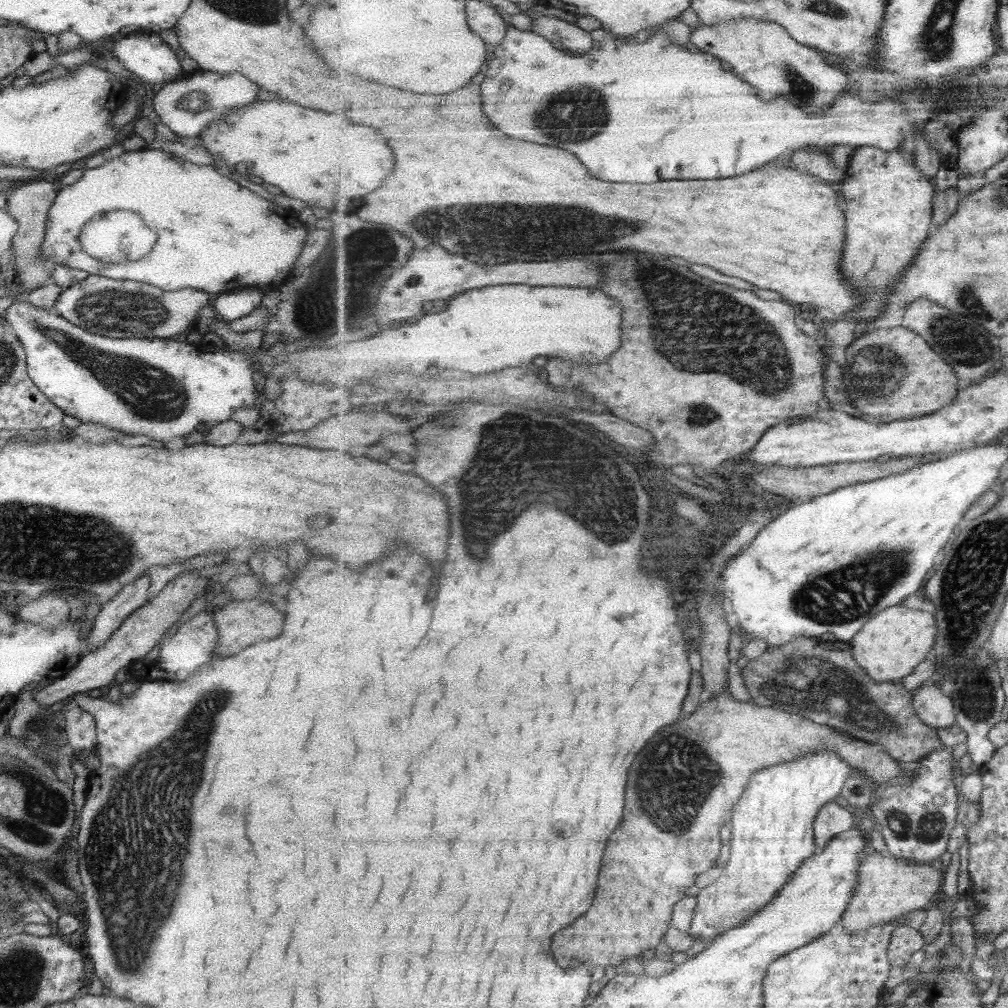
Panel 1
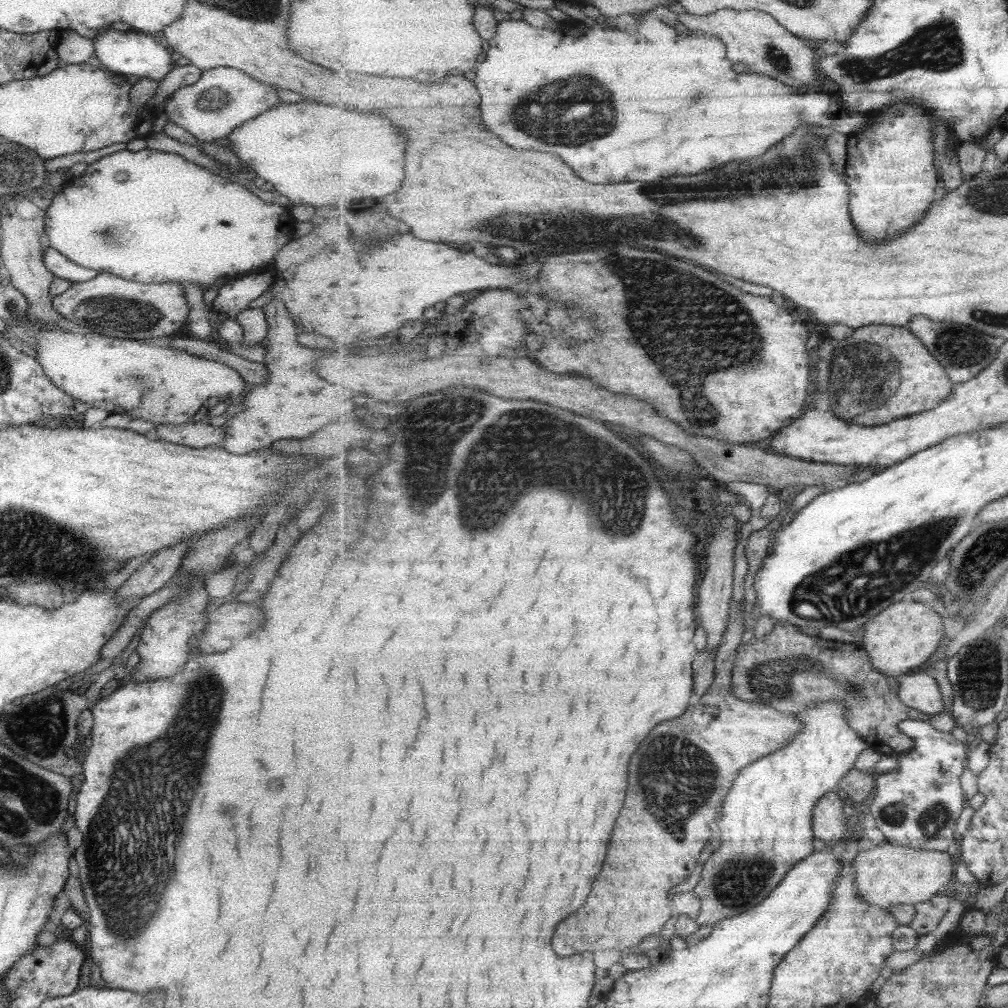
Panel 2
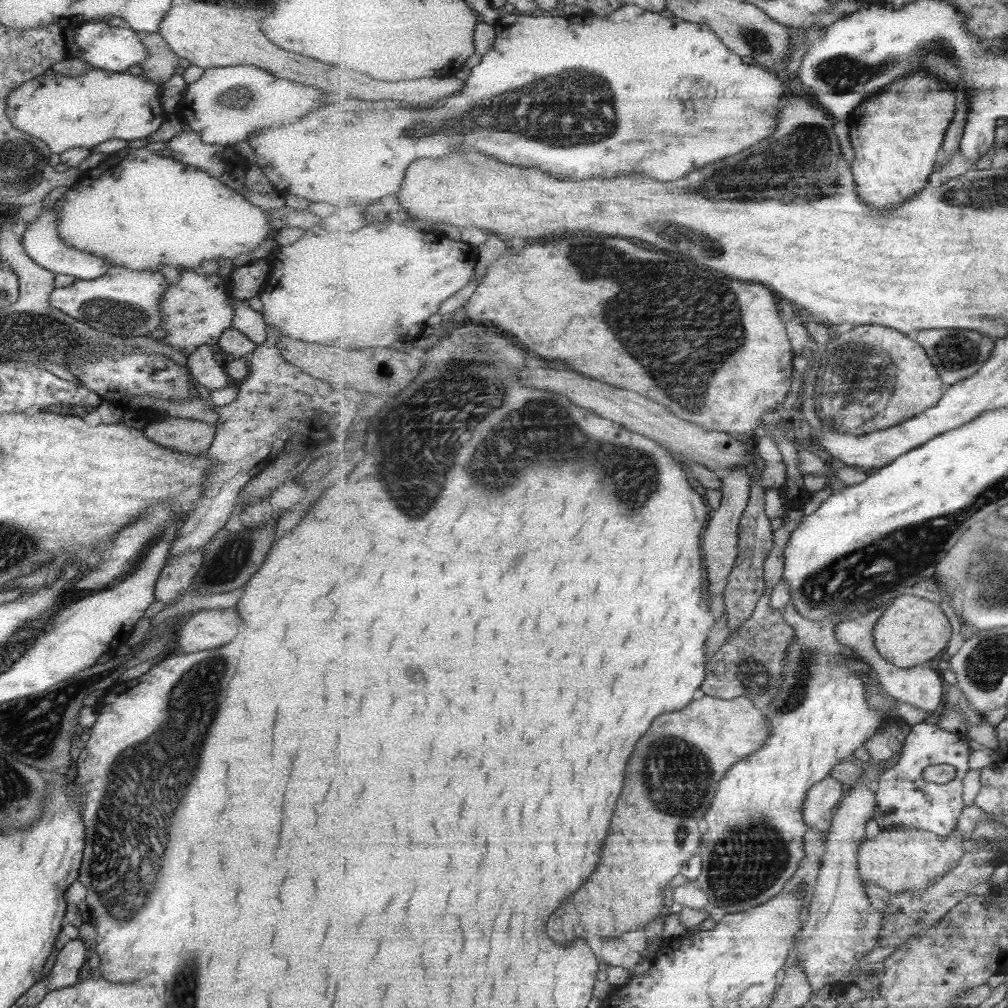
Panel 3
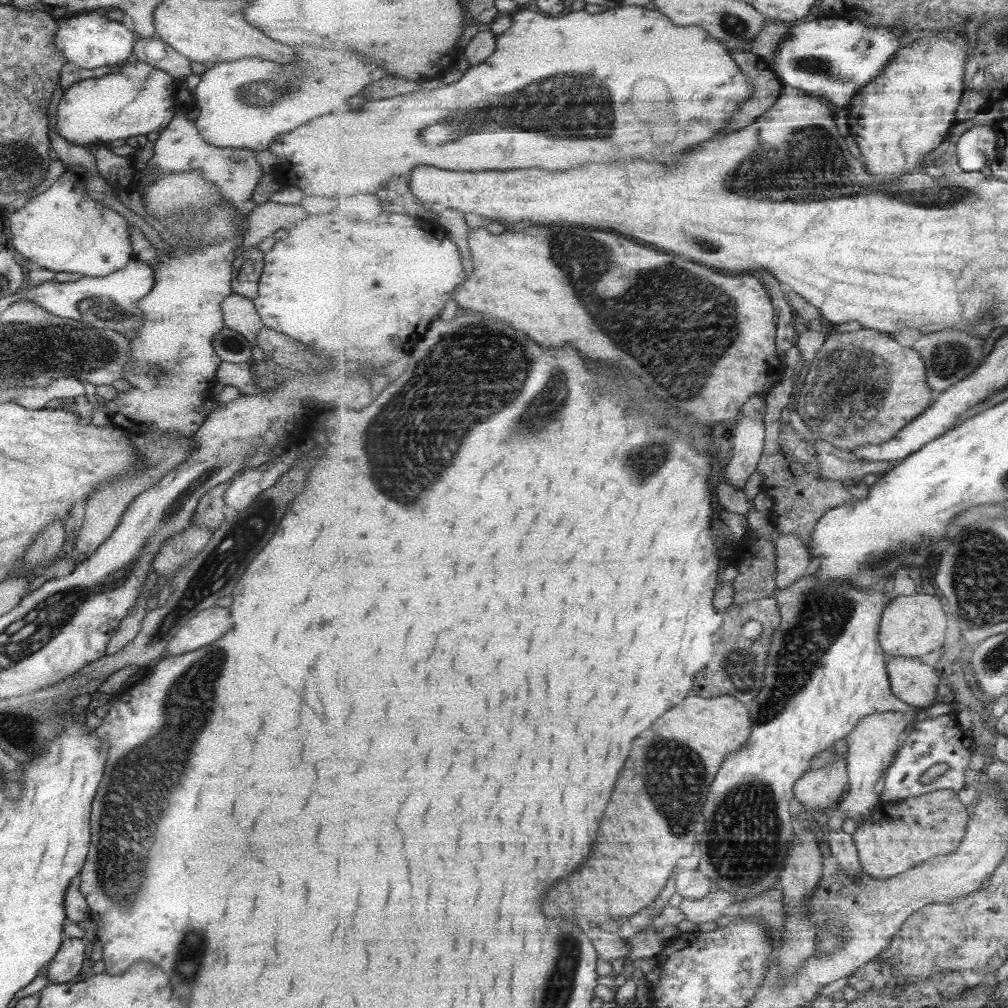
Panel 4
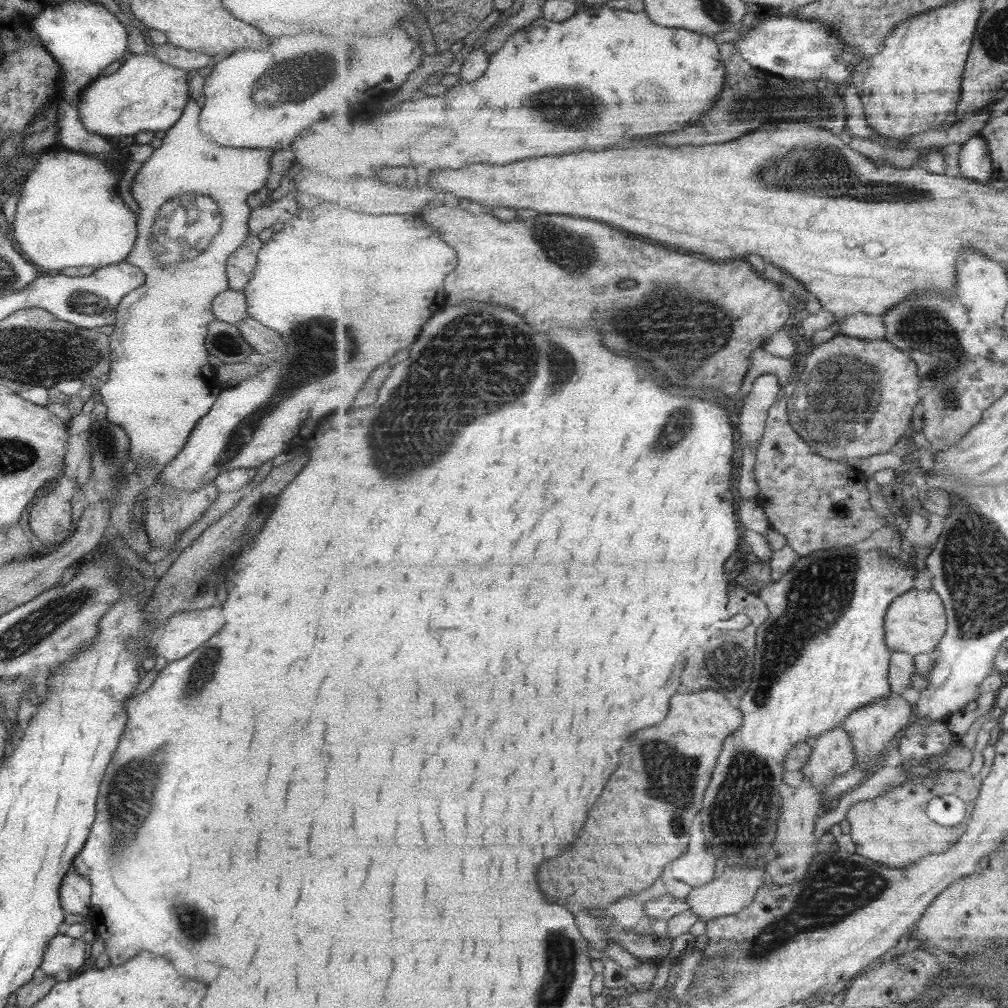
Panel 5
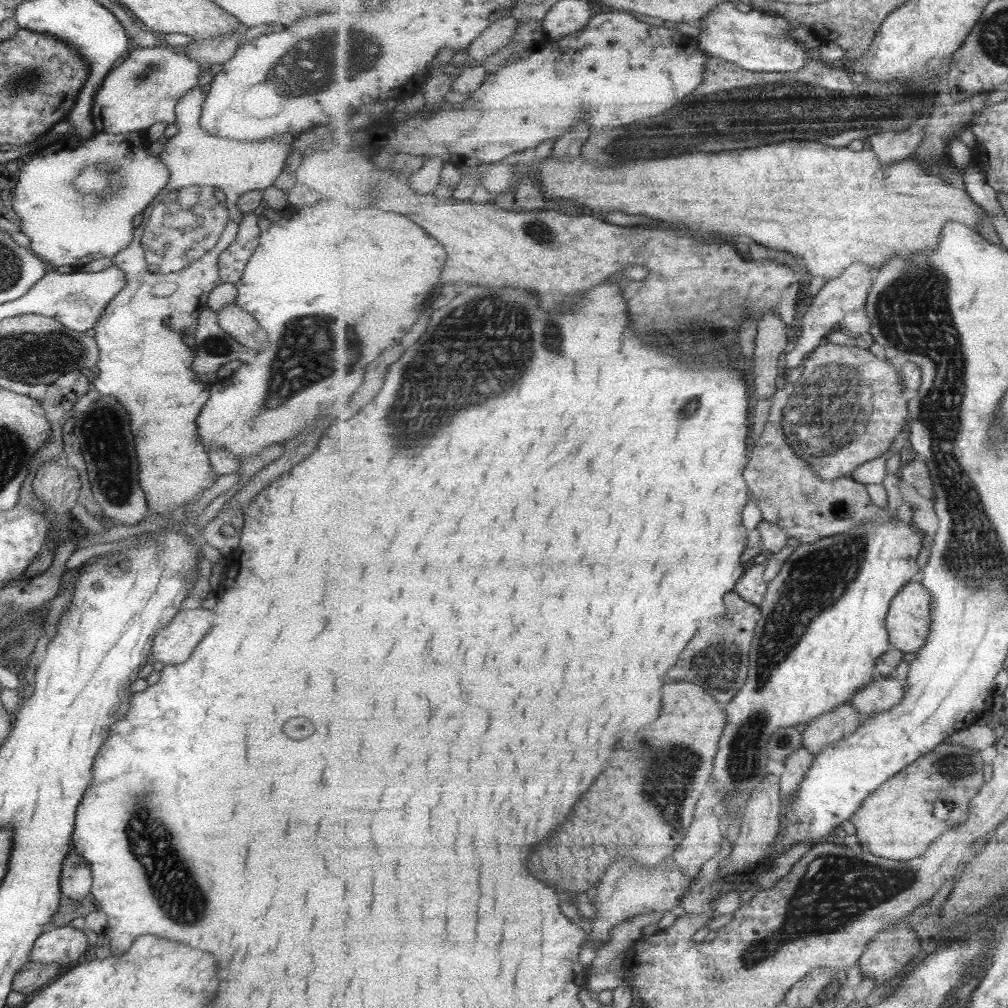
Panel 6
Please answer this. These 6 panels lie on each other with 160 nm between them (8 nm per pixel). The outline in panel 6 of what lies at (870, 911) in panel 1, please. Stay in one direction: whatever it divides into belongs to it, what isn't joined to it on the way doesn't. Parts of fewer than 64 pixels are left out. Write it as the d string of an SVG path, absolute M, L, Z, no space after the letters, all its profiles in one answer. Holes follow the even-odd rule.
M942 741L935 750L919 757L902 773L883 784L879 794L873 793L871 798L866 798L861 809L850 818L863 850L878 857L910 861L923 856L943 833L965 821L971 801L986 784L983 778L985 763L979 751L960 742ZM938 800L956 805L957 818L939 820L934 815Z

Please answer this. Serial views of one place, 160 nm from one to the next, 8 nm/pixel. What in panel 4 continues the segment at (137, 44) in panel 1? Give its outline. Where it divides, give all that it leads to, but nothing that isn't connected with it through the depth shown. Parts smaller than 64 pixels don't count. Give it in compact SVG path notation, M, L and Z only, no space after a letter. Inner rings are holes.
M79 14L73 18L56 20L55 39L53 46L59 56L63 56L66 62L72 62L79 68L99 68L99 66L115 66L126 64L127 56L132 54L134 39L131 28L123 23L109 21L107 17L99 14Z

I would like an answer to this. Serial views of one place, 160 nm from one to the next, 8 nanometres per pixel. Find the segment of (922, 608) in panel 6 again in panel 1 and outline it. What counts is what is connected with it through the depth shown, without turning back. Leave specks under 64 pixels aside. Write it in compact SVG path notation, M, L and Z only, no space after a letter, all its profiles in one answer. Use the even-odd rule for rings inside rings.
M893 606L891 610L883 610L883 614L877 614L864 626L850 643L858 663L871 678L879 682L899 681L913 674L913 670L933 652L939 636L937 620L933 614L923 610L909 610L907 606Z

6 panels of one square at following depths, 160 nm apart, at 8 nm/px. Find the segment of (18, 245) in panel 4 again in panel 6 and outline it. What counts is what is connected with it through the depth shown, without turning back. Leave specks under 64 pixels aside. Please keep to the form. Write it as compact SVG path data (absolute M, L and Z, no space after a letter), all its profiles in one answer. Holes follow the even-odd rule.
M144 131L97 134L95 138L53 142L27 157L15 180L9 208L20 217L20 232L29 238L28 250L51 266L84 265L123 250L133 238L133 218L168 179L158 156L147 153L148 143ZM77 190L83 190L85 204L79 204L81 192ZM87 202L97 202L97 206L87 208Z

